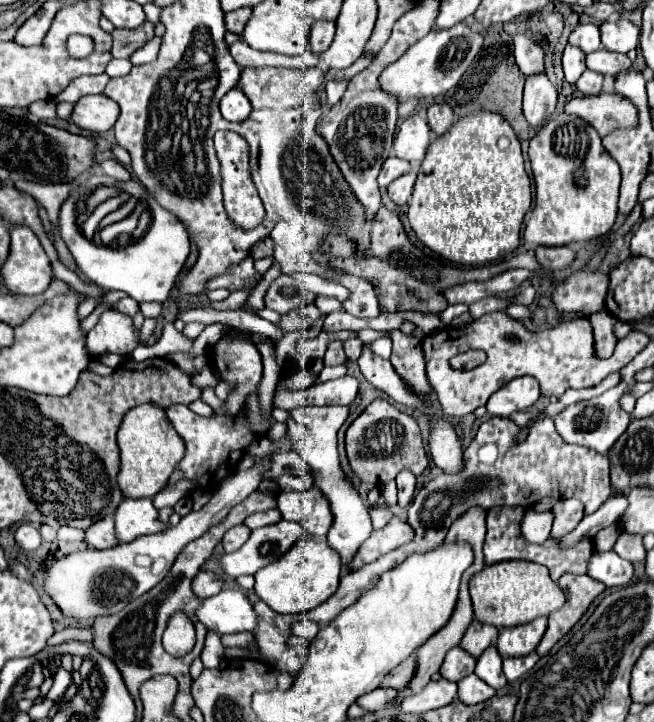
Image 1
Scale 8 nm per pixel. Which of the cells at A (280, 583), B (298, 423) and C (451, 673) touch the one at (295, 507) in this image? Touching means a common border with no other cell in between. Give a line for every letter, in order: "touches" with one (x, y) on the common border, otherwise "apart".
A: touches (315, 536)
B: touches (329, 505)
C: apart

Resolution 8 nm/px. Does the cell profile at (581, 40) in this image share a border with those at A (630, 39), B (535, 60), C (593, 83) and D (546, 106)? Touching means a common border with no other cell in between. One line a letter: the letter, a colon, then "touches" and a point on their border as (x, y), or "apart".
A: touches (600, 35)
B: apart
C: apart
D: apart

